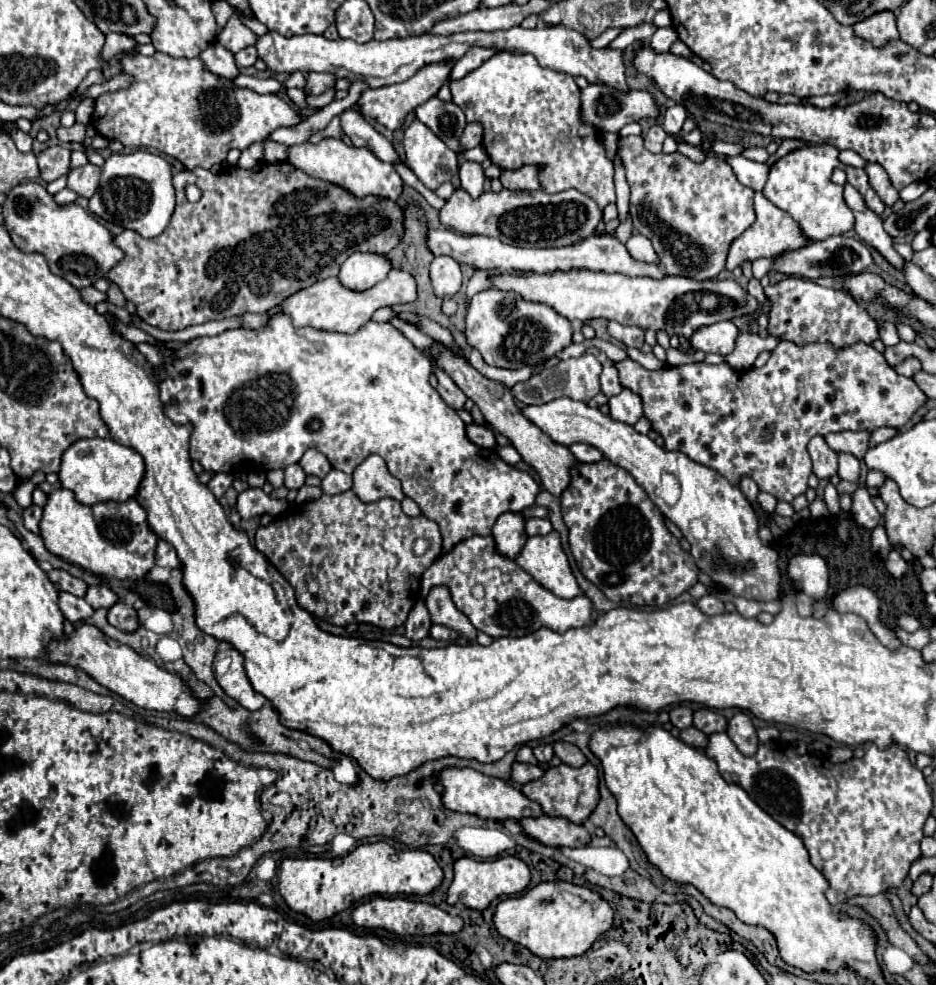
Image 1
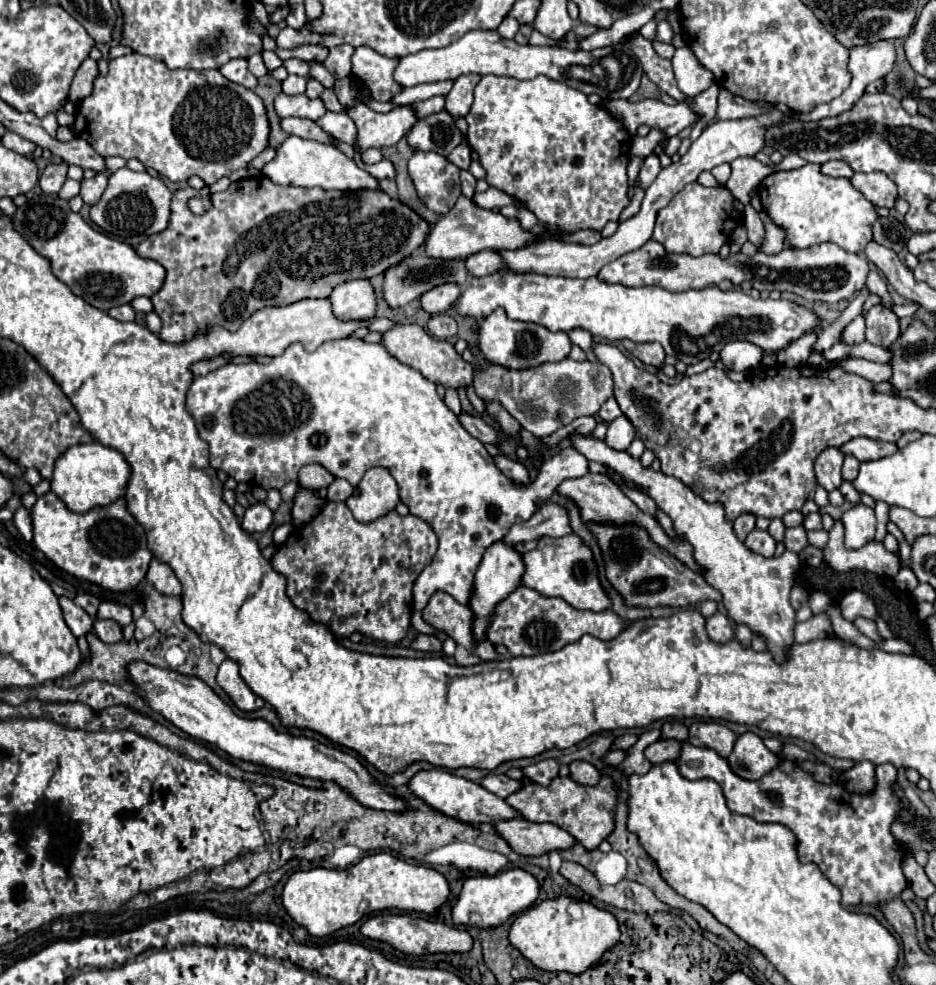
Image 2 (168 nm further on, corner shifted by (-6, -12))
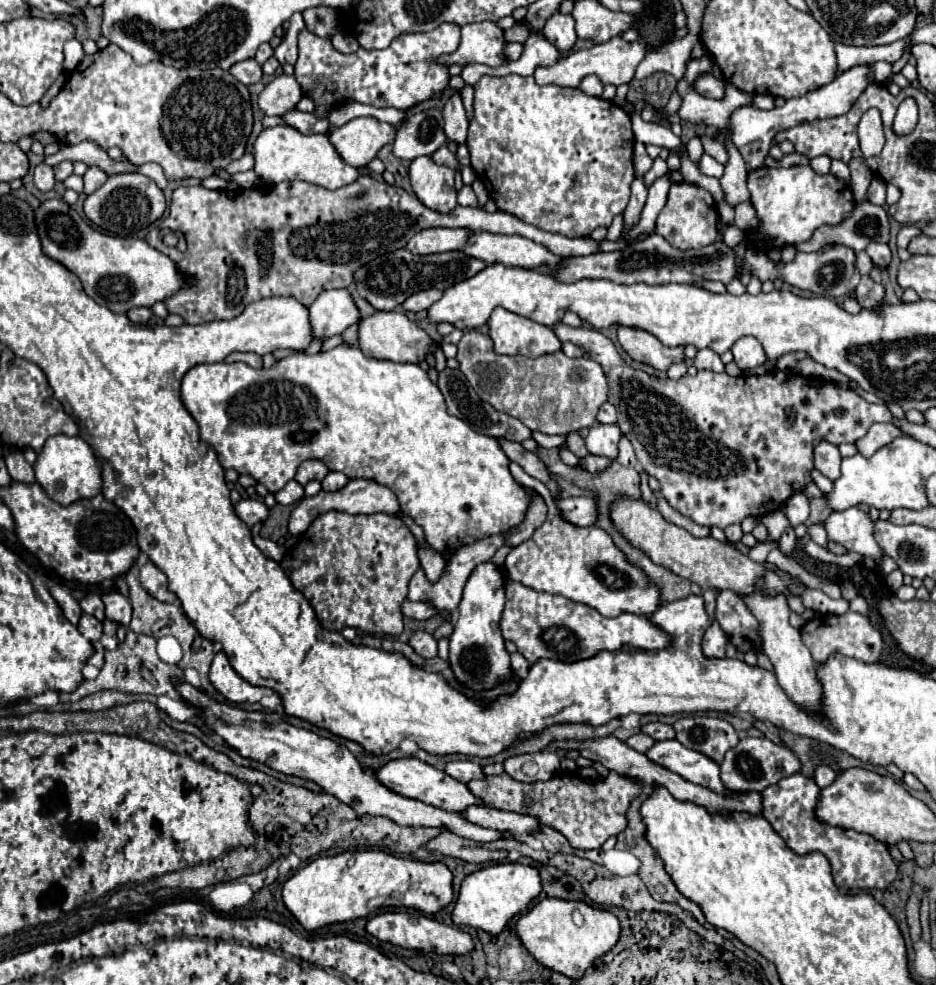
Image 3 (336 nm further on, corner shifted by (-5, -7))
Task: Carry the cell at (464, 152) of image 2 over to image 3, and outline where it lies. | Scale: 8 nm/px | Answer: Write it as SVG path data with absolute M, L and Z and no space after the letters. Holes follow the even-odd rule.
M440 147L440 151L432 153L432 161L434 163L440 163L440 165L446 165L446 167L452 167L456 169L458 167L458 161L456 161L456 155L452 151L448 151L448 147Z

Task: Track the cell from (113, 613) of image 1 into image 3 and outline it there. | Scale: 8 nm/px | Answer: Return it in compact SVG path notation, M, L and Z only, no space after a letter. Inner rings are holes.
M84 613L84 615L80 617L80 621L78 621L78 631L80 631L84 637L88 637L90 641L100 641L100 637L102 637L102 623L100 623L96 617Z

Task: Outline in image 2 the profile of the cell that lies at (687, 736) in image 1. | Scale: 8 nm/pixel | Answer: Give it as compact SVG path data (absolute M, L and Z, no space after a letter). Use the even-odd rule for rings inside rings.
M659 740L645 748L645 756L653 764L661 764L665 760L675 760L681 754L681 744L683 742L679 742L679 740Z

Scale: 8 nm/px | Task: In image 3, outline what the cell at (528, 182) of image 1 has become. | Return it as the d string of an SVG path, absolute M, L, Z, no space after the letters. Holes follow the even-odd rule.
M464 185L460 191L458 191L458 205L468 205L468 207L476 207L476 195L472 191L470 185Z

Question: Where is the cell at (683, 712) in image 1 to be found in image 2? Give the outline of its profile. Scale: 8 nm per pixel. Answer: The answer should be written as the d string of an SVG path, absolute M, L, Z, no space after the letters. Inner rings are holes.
M665 722L661 732L663 732L663 738L675 738L681 742L687 742L689 738L689 728L683 722Z

